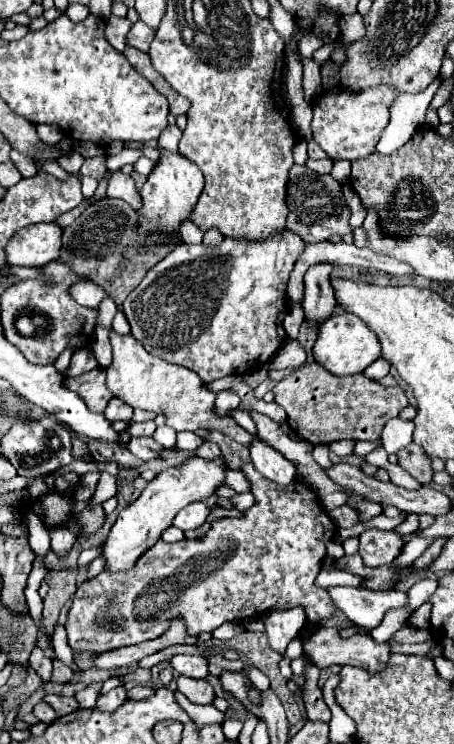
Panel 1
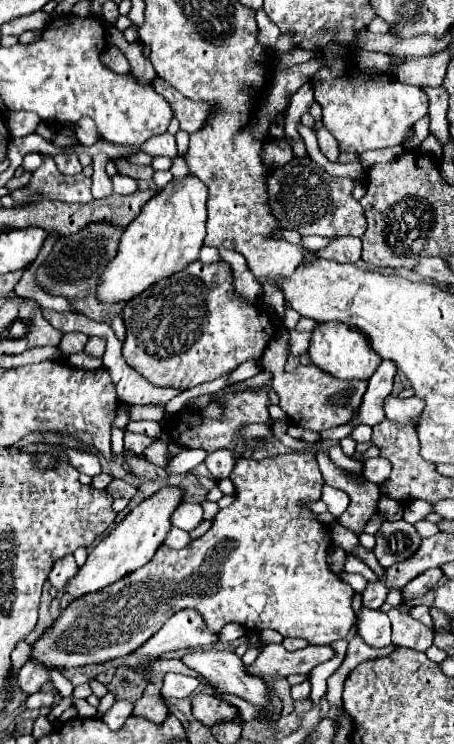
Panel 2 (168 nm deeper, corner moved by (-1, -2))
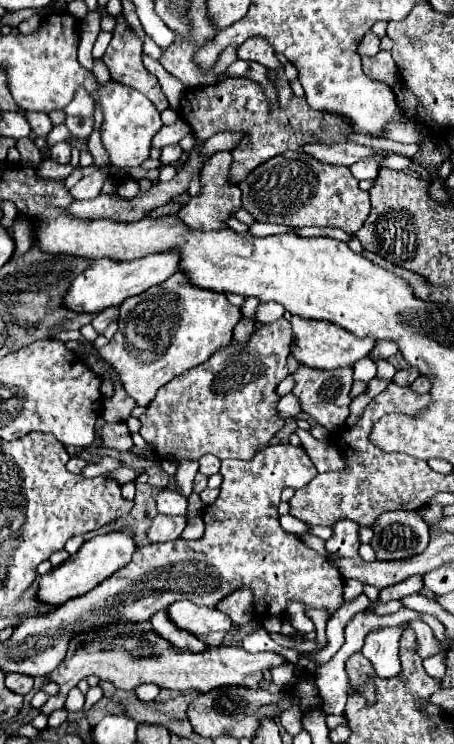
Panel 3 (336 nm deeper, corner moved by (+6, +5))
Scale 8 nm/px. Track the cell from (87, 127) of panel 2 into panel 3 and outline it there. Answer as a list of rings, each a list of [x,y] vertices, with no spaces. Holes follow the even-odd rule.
[[[86,88],[76,90],[74,100],[64,108],[64,112],[70,114],[70,116],[80,116],[80,118],[88,118],[88,116],[94,114],[94,100],[86,92]]]

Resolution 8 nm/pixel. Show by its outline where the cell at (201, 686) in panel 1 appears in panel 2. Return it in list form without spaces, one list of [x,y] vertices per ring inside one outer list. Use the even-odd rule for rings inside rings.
[[[207,693],[193,695],[191,705],[193,705],[193,717],[205,725],[213,725],[217,721],[231,721],[237,715],[237,707]]]

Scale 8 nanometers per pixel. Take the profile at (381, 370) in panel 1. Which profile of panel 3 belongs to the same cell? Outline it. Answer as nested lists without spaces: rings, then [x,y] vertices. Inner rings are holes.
[[[382,340],[382,342],[376,346],[376,350],[370,352],[370,358],[372,358],[372,360],[376,360],[378,356],[380,356],[380,358],[388,358],[388,356],[392,356],[392,354],[396,354],[396,352],[398,352],[396,342],[392,342],[392,340]]]

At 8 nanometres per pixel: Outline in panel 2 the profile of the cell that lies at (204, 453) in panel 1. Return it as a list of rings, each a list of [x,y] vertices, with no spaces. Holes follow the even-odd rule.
[[[219,449],[219,451],[213,451],[205,457],[205,465],[211,471],[213,479],[217,479],[217,481],[231,475],[235,461],[237,461],[237,455],[229,449]]]

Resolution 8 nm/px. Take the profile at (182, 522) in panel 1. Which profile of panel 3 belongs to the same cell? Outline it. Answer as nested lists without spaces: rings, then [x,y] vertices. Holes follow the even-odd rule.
[[[162,490],[156,494],[156,506],[160,514],[172,514],[172,516],[184,516],[186,514],[186,498],[172,490]]]

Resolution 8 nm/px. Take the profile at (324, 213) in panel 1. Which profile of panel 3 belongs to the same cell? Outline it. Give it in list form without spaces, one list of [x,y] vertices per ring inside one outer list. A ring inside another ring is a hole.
[[[304,150],[282,152],[260,164],[246,180],[238,184],[242,190],[242,208],[258,222],[284,226],[318,226],[342,228],[356,234],[370,212],[370,196],[358,188],[358,180],[346,166],[324,164]]]

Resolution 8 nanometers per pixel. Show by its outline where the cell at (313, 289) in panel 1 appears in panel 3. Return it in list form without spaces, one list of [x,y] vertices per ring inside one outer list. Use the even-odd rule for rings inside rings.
[[[284,318],[260,326],[260,330],[256,330],[246,342],[238,342],[232,338],[204,364],[176,376],[172,382],[158,390],[156,398],[146,406],[146,412],[140,416],[140,436],[154,448],[158,458],[170,462],[198,460],[204,454],[214,454],[220,460],[252,460],[252,456],[262,446],[266,446],[270,438],[284,426],[284,418],[276,410],[276,404],[280,400],[280,396],[276,394],[276,386],[288,376],[286,358],[290,354],[290,344],[292,328],[290,322]]]

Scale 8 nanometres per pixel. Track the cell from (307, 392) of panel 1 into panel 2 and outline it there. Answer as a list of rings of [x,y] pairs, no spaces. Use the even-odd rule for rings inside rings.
[[[283,329],[267,345],[262,357],[262,367],[273,375],[273,389],[279,395],[279,407],[285,411],[289,421],[297,427],[311,431],[325,431],[351,421],[355,409],[361,405],[367,381],[341,381],[315,365],[299,365],[291,373],[284,371],[289,356],[289,332]]]

